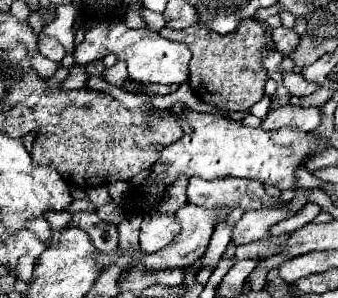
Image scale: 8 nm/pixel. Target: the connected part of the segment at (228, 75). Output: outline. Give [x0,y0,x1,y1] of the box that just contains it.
[160,18,270,110]

